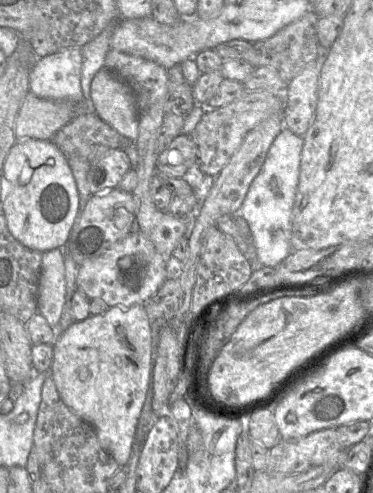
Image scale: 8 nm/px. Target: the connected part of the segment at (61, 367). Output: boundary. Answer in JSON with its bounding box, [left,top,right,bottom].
[49,304,152,467]

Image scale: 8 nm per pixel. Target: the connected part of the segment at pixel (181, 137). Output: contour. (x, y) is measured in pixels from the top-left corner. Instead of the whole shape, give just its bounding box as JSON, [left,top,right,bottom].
[156,133,197,178]

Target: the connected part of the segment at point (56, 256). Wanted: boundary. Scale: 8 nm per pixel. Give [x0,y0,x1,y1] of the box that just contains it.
[37,248,66,328]

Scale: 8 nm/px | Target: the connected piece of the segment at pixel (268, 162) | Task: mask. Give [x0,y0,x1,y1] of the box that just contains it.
[239,127,303,267]

